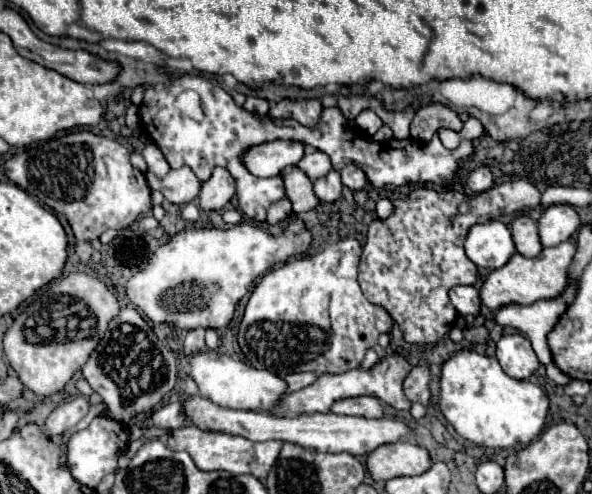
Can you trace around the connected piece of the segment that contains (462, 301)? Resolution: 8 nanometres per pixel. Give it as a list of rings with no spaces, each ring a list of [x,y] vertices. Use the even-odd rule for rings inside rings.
[[[454,286],[450,290],[450,300],[462,316],[474,316],[480,312],[480,296],[474,286]]]

